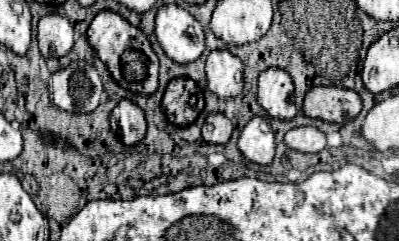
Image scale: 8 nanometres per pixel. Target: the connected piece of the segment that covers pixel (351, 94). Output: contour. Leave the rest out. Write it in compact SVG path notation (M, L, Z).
M316 86L304 98L304 114L326 122L344 124L354 120L362 110L362 100L354 90L342 90L336 86Z

